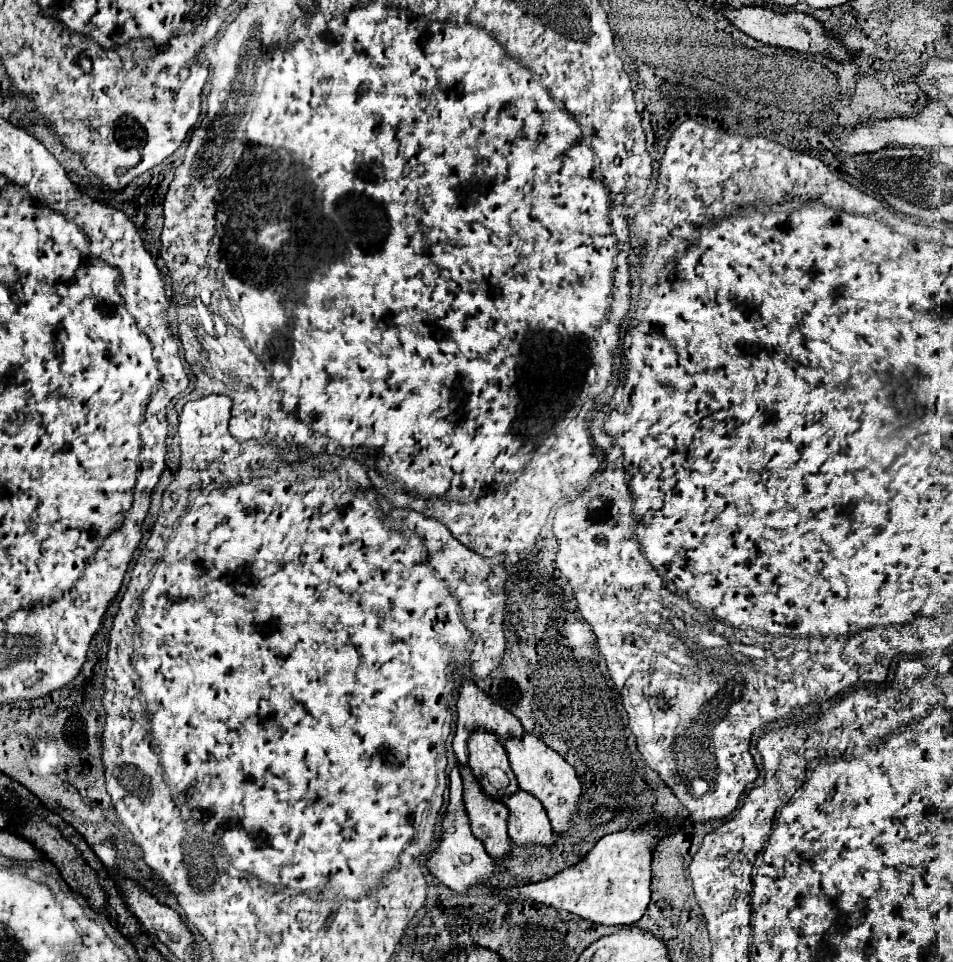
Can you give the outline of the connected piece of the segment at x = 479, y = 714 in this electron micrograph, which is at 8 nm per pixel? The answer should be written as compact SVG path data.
M464 682L460 688L460 698L458 698L458 724L456 724L456 736L454 736L456 760L458 760L458 766L462 766L462 768L468 766L466 764L468 762L468 734L472 734L476 730L486 730L486 732L494 734L502 744L508 736L522 736L524 734L524 728L516 716L512 716L510 712L500 708L494 700L490 700L472 682Z

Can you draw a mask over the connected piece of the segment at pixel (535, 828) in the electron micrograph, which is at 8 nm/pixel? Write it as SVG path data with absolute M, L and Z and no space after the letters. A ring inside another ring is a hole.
M520 790L514 796L504 798L506 808L510 810L508 818L508 834L510 840L518 846L542 846L552 848L556 846L556 836L542 808L540 800L530 796L528 792Z

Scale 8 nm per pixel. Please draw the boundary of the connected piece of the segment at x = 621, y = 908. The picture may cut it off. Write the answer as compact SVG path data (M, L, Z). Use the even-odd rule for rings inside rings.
M652 824L636 832L624 830L608 834L586 854L586 858L580 864L538 884L528 884L510 890L508 896L542 902L558 910L568 910L596 924L606 926L634 924L644 916L646 906L650 902L650 860L652 860L650 850L654 846L658 832L660 828Z

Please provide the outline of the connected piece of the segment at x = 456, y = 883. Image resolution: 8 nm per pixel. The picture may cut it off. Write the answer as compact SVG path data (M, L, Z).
M458 768L450 772L450 804L442 822L442 842L438 850L428 858L428 868L444 886L452 888L458 894L466 894L470 888L484 884L496 874L494 860L484 850L484 844L472 836L464 800L462 800L462 778Z

